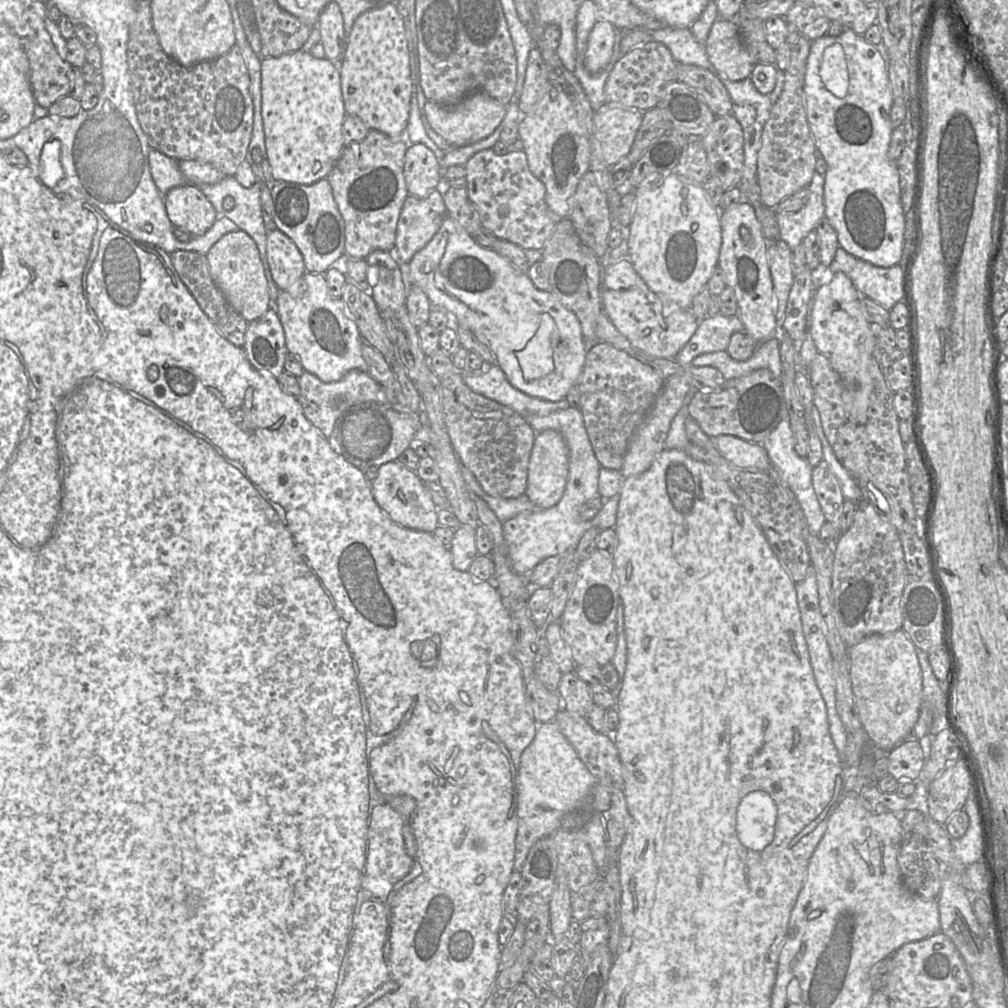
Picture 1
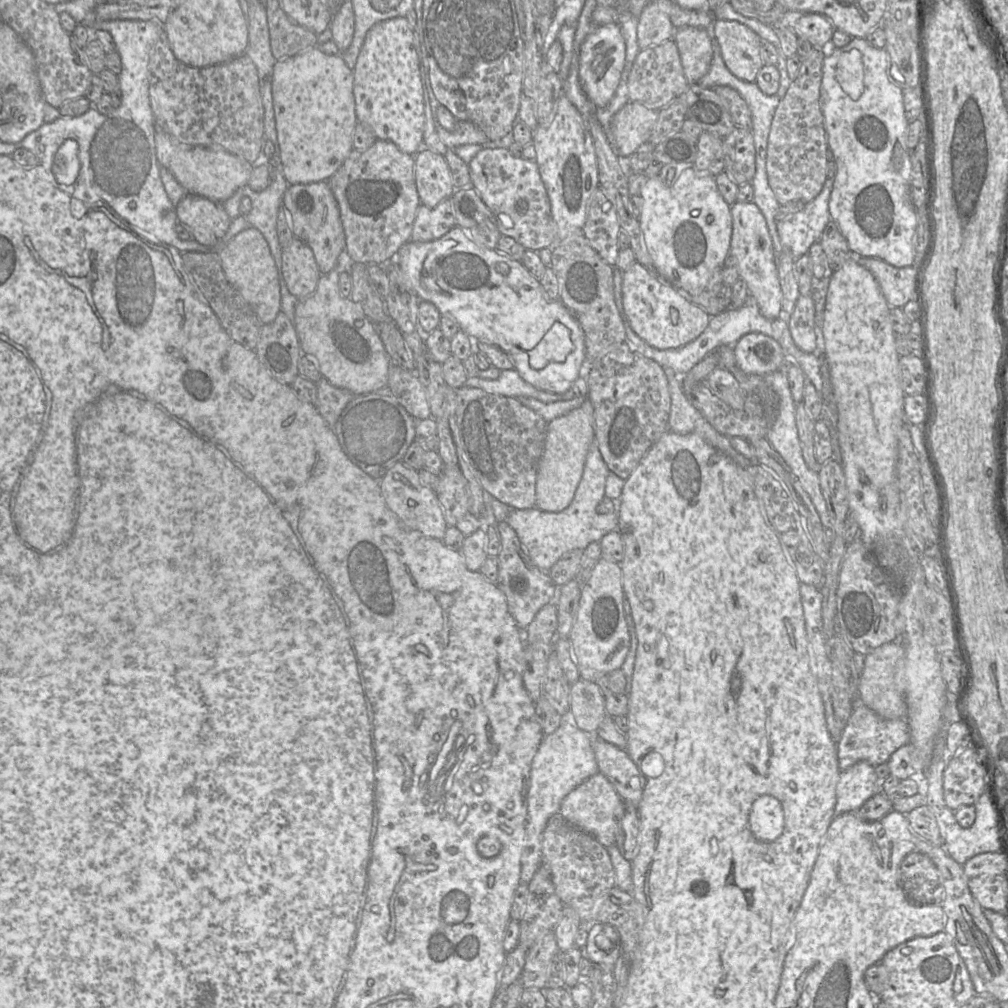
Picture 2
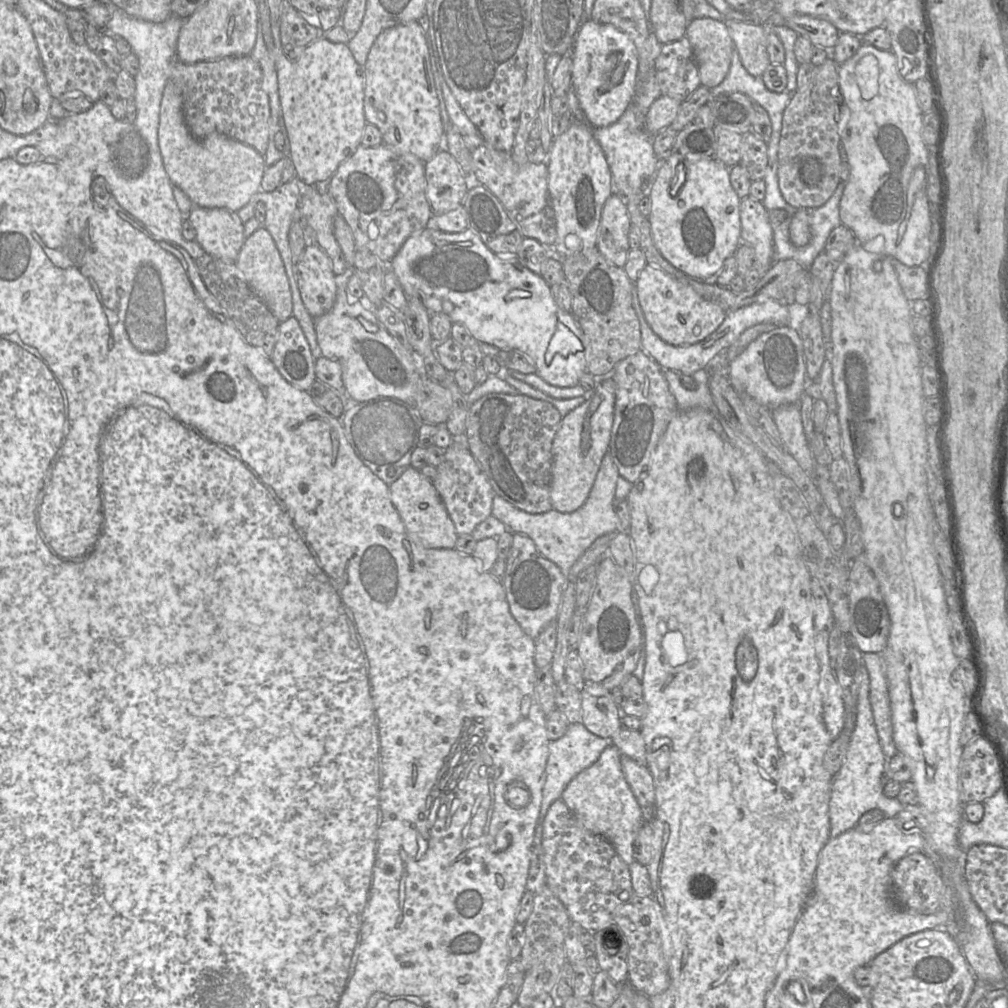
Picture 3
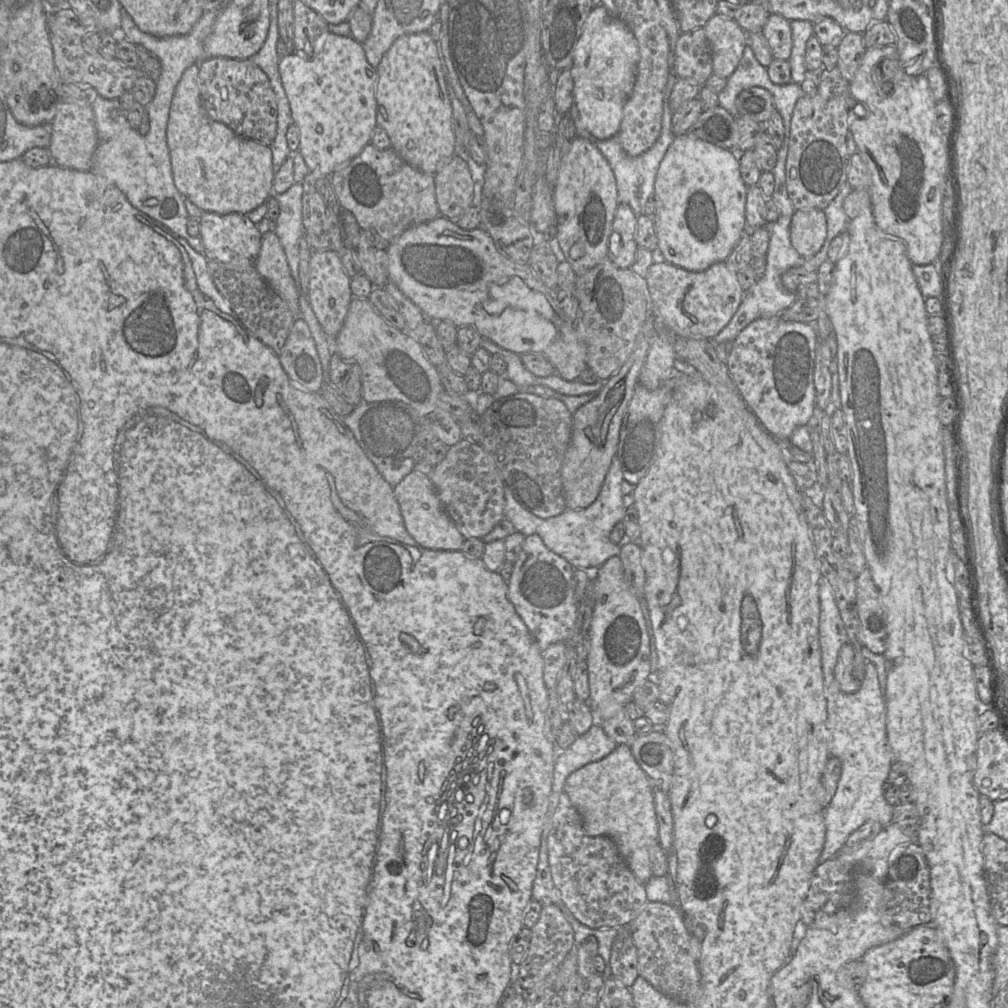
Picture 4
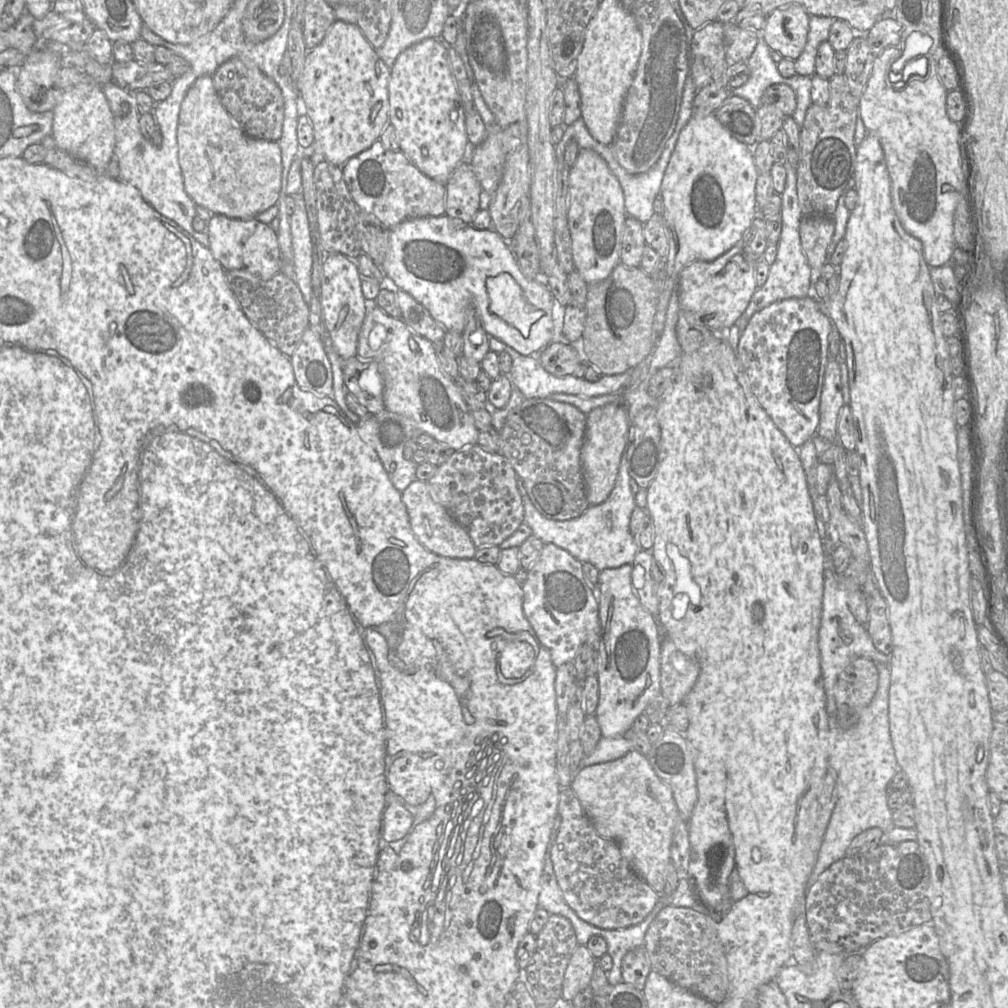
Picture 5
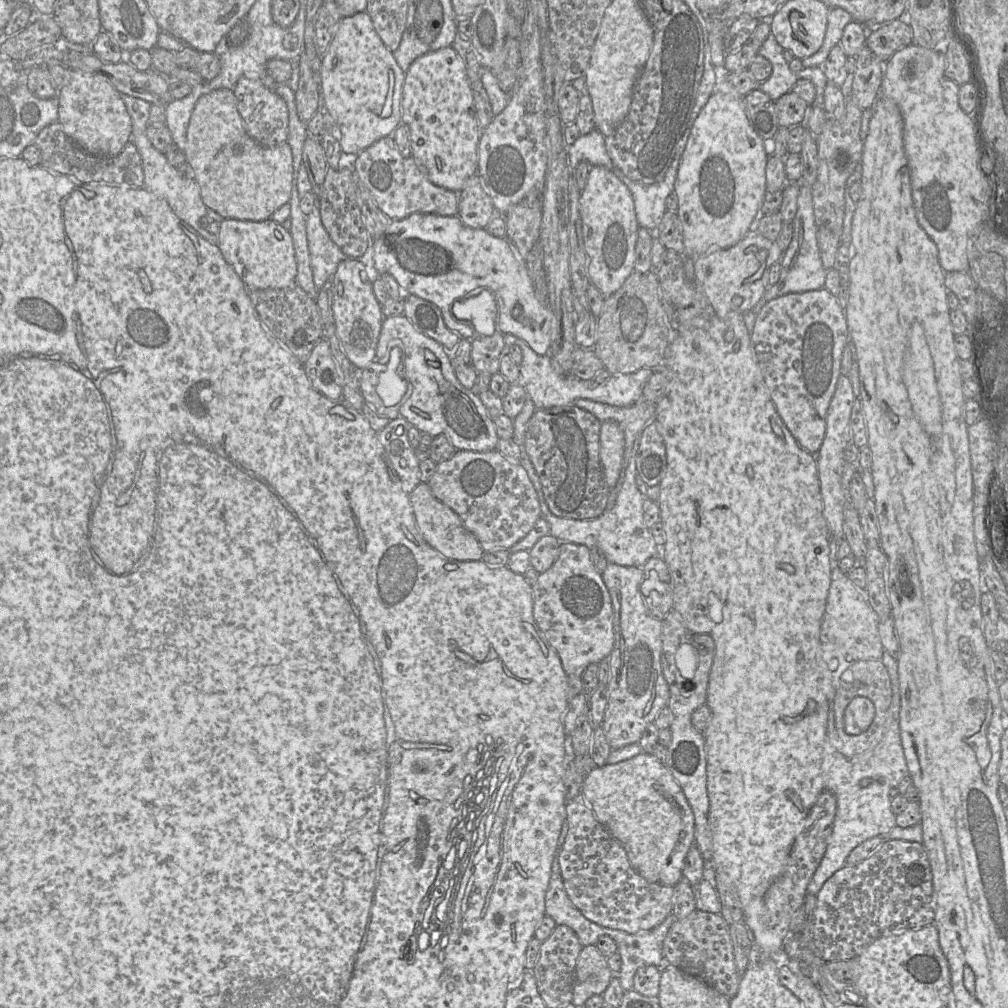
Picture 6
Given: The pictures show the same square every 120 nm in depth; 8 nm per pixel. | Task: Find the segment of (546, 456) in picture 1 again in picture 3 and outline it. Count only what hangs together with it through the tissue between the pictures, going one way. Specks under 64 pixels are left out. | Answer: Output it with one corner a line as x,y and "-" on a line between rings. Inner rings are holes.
606,377
590,391
591,395
587,400
562,417
561,424
552,442
553,459
550,500
552,509
563,513
574,512
584,504
593,486
602,459
609,450
611,429
614,421
616,385
612,377

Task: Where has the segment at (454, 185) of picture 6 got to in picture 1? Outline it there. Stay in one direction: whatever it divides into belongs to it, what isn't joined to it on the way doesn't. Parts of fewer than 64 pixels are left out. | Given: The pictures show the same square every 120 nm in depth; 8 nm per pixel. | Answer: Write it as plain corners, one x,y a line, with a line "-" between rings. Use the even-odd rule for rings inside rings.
395,3
362,13
354,22
340,65
346,115
358,117
369,129
401,138
407,129
413,81
405,27

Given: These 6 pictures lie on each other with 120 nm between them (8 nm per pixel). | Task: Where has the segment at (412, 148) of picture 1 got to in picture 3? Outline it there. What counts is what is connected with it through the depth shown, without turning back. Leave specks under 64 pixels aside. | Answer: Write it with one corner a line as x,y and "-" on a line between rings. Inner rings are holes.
438,151
425,162
424,169
426,197
433,214
442,214
462,206
468,191
466,176
448,151

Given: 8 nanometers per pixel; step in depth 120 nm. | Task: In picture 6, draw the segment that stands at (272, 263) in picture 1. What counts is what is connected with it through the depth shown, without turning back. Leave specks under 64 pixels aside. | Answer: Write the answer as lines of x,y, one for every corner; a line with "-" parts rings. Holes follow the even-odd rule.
358,259
342,261
331,280
332,310
336,334
349,361
357,368
364,369
376,356
384,315
382,304
373,292
365,265

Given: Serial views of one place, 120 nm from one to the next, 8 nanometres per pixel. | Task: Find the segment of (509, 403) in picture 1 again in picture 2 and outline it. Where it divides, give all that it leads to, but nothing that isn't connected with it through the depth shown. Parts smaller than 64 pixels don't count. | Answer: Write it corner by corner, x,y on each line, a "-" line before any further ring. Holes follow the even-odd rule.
515,369
501,370
497,379
490,380
481,377
468,377
463,386
482,389
491,394
513,398
532,398
545,404
567,401
575,398
573,390
556,394
540,390
523,380

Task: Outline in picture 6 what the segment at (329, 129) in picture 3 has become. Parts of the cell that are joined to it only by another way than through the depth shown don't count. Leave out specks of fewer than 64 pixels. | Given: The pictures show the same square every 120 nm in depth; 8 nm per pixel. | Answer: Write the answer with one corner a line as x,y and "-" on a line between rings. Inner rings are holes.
366,11
342,17
321,65
321,98
340,132
340,147
345,155
358,155
379,139
390,135
401,122
401,96
405,78
390,51
378,36

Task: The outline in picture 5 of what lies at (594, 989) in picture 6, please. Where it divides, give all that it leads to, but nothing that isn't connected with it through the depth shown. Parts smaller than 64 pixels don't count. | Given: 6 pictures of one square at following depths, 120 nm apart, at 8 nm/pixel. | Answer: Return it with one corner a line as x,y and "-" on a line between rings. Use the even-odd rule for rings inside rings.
578,944
564,973
562,997
565,1000
571,1002
581,990
590,986
596,961
586,945

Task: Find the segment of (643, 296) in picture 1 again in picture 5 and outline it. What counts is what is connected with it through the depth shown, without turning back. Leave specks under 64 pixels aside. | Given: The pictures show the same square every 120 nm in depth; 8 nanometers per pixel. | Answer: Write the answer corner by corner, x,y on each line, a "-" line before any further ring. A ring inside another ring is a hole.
737,244
713,261
695,261
685,266
678,276
680,309
693,312
701,322
715,333
722,333
734,326
747,308
750,299
757,289
755,280
756,261
745,257
742,247

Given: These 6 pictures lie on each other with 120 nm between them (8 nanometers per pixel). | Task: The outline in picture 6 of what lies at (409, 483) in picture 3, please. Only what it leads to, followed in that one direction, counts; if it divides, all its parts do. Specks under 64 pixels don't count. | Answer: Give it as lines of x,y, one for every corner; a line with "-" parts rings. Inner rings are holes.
419,483
409,495
416,527
425,542
448,560
459,562
481,561
484,551
476,539
463,524
461,518
448,506
437,500
426,483

